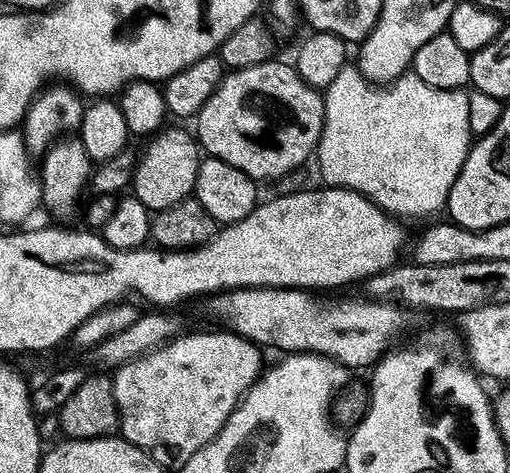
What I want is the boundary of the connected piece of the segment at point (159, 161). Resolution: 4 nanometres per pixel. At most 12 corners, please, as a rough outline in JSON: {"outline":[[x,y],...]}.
{"outline":[[163,127],[137,157],[132,192],[151,213],[193,193],[204,156]]}

